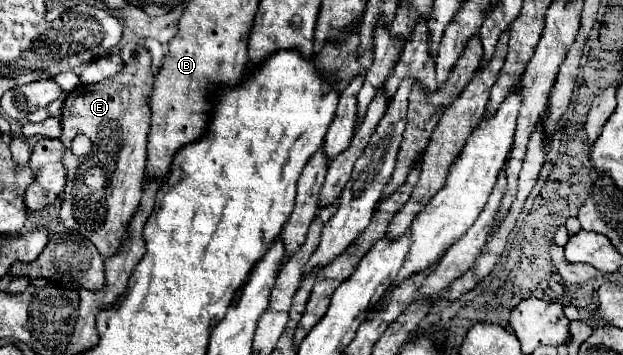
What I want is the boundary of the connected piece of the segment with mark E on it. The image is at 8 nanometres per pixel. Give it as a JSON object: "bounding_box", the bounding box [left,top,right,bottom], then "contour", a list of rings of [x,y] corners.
{"bounding_box":[61,44,155,260],"contour":[[[141,44],[123,46],[121,58],[125,62],[123,72],[97,84],[77,86],[73,92],[67,94],[61,114],[63,124],[61,142],[65,144],[65,148],[71,146],[73,138],[79,134],[87,136],[93,144],[87,156],[73,156],[71,150],[67,150],[63,156],[63,164],[67,168],[67,186],[65,186],[65,200],[61,204],[61,220],[69,230],[81,232],[81,236],[91,240],[103,260],[105,256],[113,256],[119,250],[119,244],[127,240],[127,224],[131,224],[131,214],[135,214],[135,208],[139,208],[145,182],[147,130],[151,122],[151,110],[147,102],[151,94],[151,84],[155,80],[151,70],[151,54]]]}

